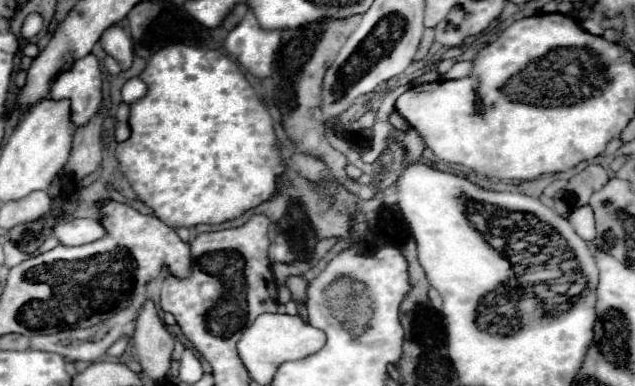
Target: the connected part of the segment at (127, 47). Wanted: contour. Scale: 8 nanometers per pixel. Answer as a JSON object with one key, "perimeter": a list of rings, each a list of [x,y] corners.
{"perimeter":[[[111,26],[101,36],[103,50],[113,56],[123,70],[129,70],[133,64],[133,42],[127,30],[119,26]]]}

